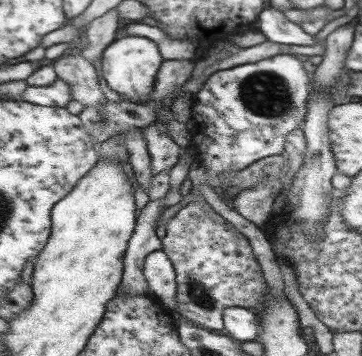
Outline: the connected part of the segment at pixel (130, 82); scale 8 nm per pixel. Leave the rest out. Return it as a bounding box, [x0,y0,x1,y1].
[101,36,163,104]

